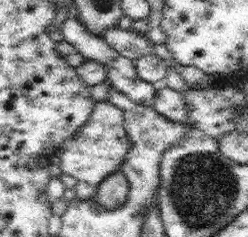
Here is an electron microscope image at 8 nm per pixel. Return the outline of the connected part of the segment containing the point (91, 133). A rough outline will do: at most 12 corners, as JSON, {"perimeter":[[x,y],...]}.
{"perimeter":[[97,103],[63,144],[62,170],[94,201],[133,147],[125,110]]}

